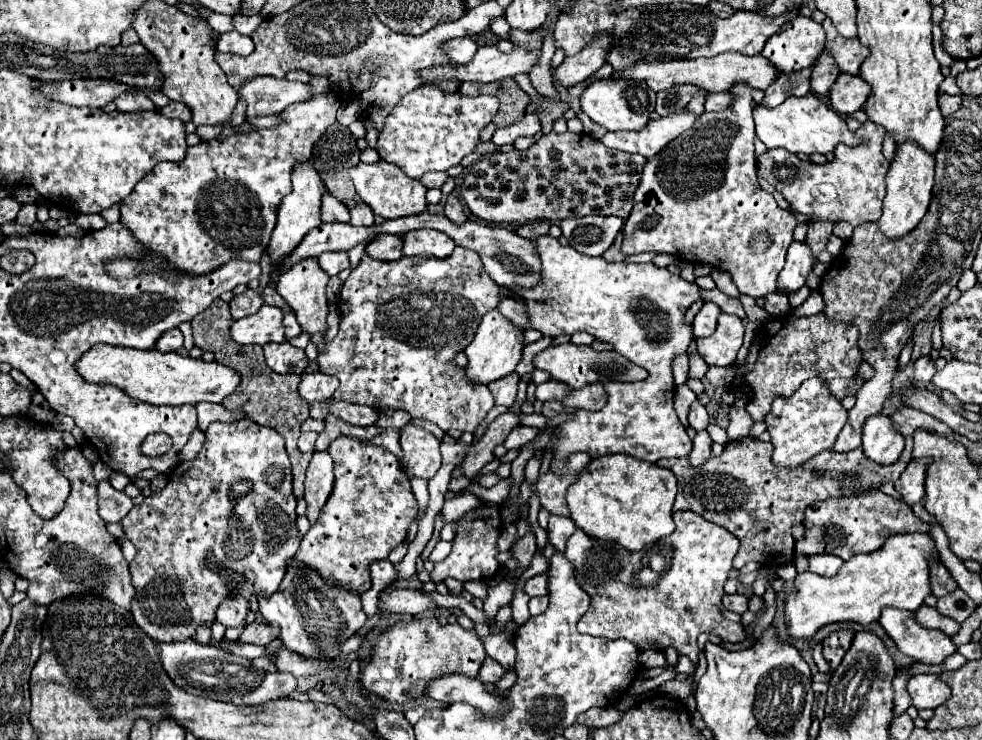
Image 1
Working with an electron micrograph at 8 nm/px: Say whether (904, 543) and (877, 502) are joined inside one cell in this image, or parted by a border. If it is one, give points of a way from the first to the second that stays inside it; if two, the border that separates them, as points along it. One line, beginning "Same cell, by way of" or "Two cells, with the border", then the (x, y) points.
Two cells, with the border (843, 561), (848, 561), (858, 554), (875, 552), (894, 534), (929, 533)

